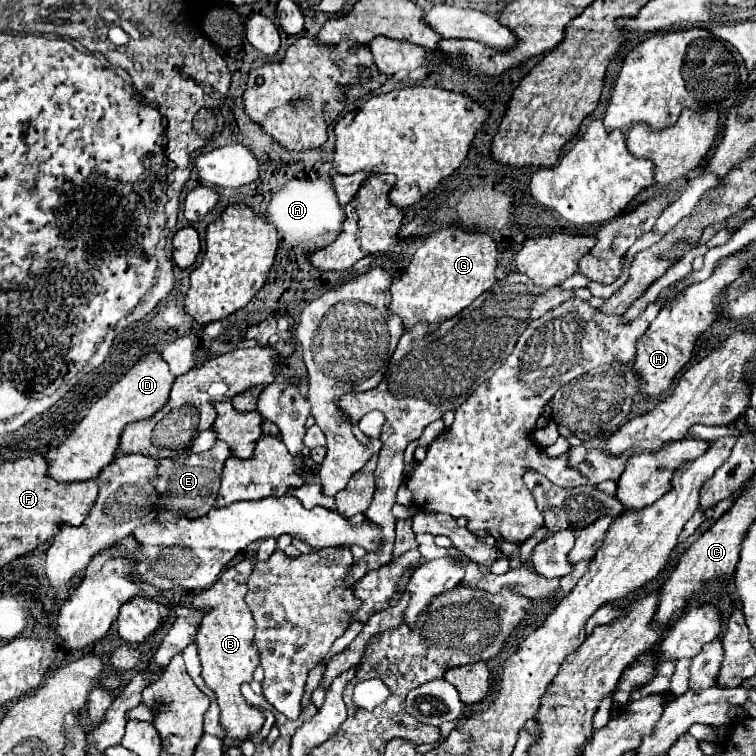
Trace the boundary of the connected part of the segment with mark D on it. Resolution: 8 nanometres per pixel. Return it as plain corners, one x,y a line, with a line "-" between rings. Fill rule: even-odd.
149,352
145,354
125,378
113,384
105,396
101,396
87,412
87,416
79,422
79,432
71,432
67,440
57,448
57,456
49,466
49,474
57,482
81,482
95,478
103,466
107,466
119,448
119,434
123,426
139,420
151,418
169,398
169,390
173,386
175,376
171,374
167,362
163,362
161,354

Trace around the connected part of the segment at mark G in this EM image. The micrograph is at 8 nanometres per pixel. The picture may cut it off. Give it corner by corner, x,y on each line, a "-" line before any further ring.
443,226
433,232
411,256
409,264
401,272
401,276
391,284
391,312
399,314
405,330
409,330
415,322
427,320
431,330
435,330
443,320
453,318
463,308
467,308
479,294
489,290
495,284
495,266
497,266
497,242
491,234
481,230
463,230
459,226

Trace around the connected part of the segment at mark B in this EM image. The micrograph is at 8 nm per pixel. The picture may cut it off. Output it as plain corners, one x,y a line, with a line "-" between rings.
247,556
241,562
225,568
219,580
211,588
197,592
191,602
195,610
203,610
203,618
201,618
195,642
197,642
199,660
203,666
201,676
205,684
213,690
213,694
217,696
217,704
221,708
221,724
227,730
227,738
223,740
223,752
229,746
239,746
241,740
245,740
251,732
261,730
265,722
265,716
259,710
247,706
239,690
243,682
253,680
253,670
259,664
257,650
251,646
251,640
255,634
255,622
251,618
249,606
245,604
247,578
251,570
253,570
253,558

